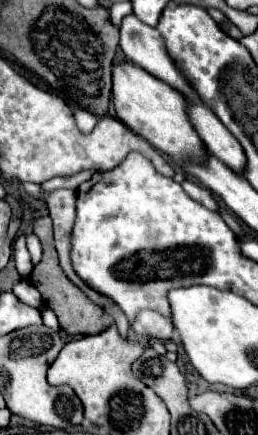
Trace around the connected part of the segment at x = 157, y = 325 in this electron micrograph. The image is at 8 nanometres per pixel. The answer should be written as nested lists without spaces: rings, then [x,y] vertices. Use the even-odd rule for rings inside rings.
[[[140,311],[132,329],[140,337],[156,337],[162,341],[174,339],[174,335],[176,335],[172,321],[156,311]]]

